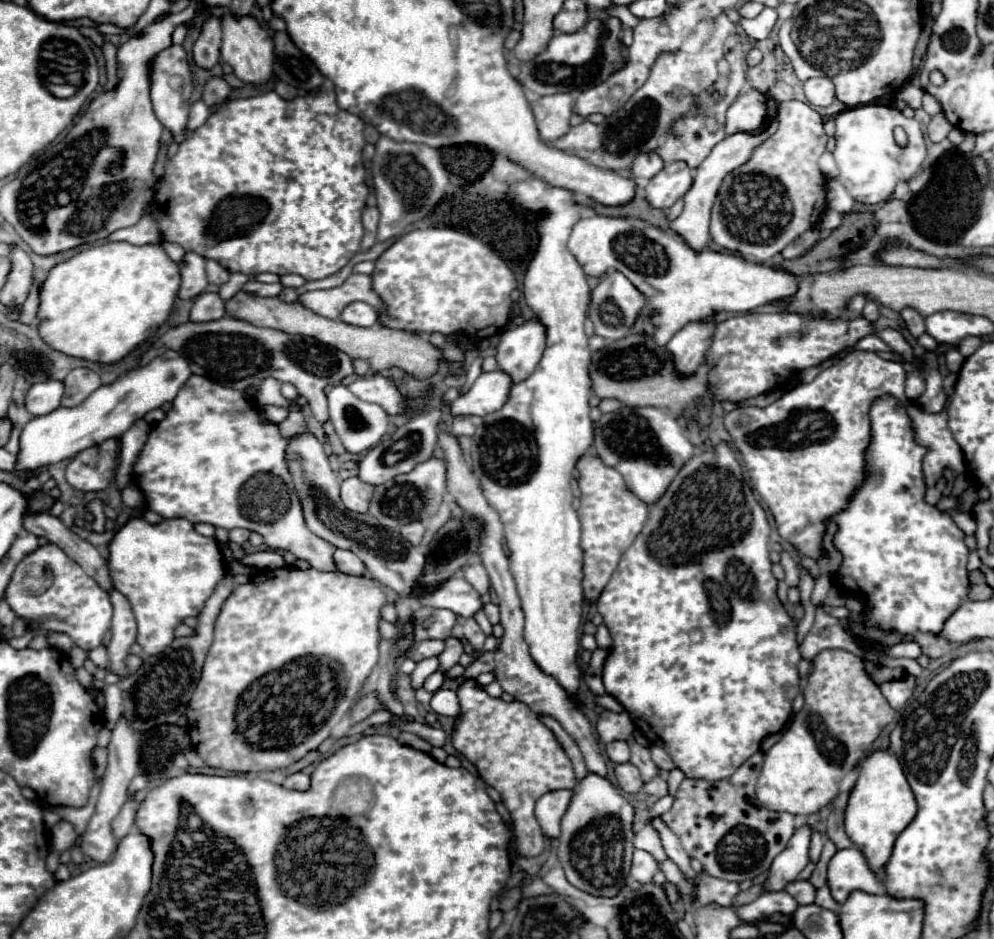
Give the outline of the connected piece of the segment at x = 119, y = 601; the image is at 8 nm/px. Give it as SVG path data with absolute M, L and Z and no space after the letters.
M117 589L109 591L113 603L113 621L111 621L111 643L107 647L109 663L115 673L127 677L129 671L125 667L125 657L129 655L129 647L135 643L137 623L131 609L131 603Z

